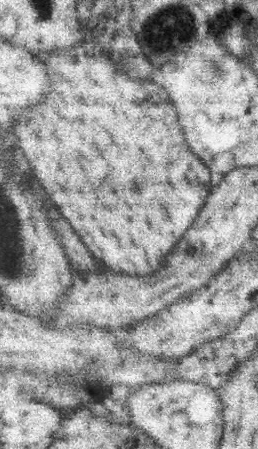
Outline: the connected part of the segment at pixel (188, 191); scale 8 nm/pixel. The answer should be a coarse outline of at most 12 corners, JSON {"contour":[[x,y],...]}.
{"contour":[[91,38],[16,123],[100,263],[152,275],[210,193],[170,96]]}

